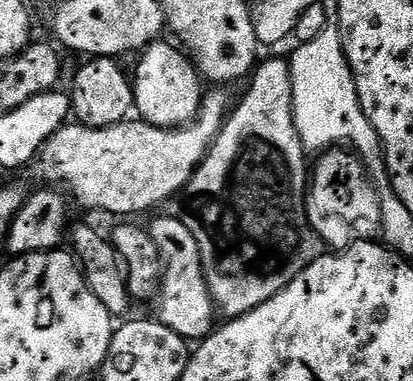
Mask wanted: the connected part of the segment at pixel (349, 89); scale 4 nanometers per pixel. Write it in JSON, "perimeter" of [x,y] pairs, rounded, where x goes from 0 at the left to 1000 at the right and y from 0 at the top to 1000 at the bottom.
{"perimeter":[[[816,66],[792,68],[785,84],[775,84],[775,94],[765,94],[765,105],[734,110],[719,129],[712,144],[700,144],[697,160],[707,199],[712,323],[717,346],[731,360],[734,386],[751,399],[845,388],[860,407],[879,404],[896,425],[913,420],[898,430],[893,454],[923,459],[930,446],[927,428],[918,423],[925,415],[925,383],[915,375],[891,304],[881,304],[872,283],[857,192],[838,155]]]}

